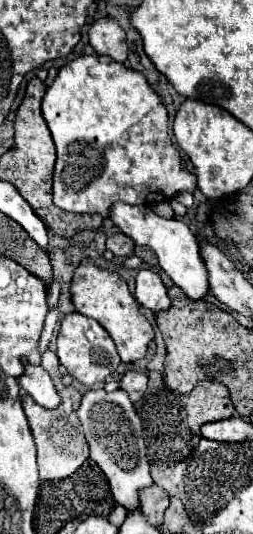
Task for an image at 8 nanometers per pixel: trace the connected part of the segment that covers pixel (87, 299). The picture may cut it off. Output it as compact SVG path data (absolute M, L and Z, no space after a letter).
M88 257L80 261L72 275L70 295L78 313L96 319L110 333L124 363L134 363L146 355L148 343L154 339L154 329L150 321L142 315L134 295L128 289L128 283L118 273L94 265L94 261Z

